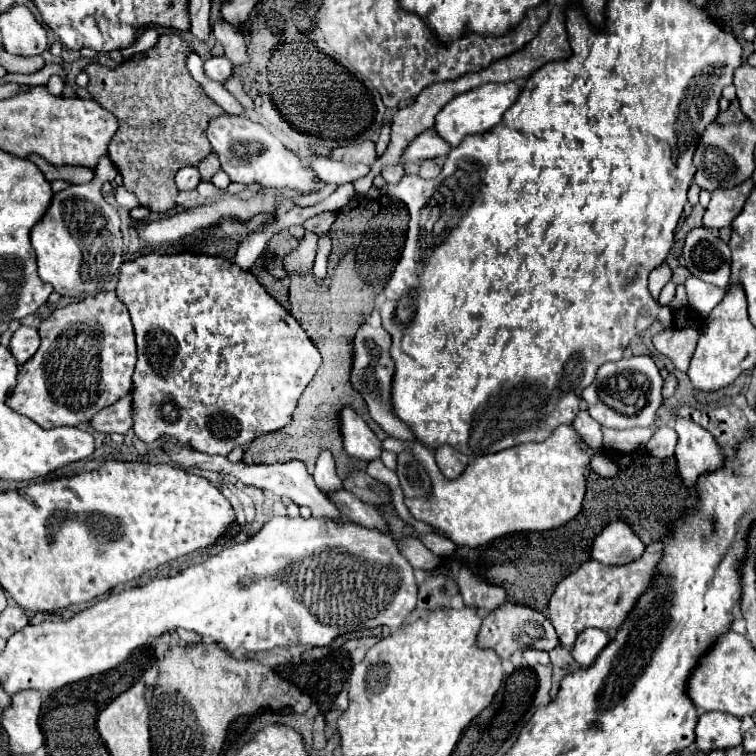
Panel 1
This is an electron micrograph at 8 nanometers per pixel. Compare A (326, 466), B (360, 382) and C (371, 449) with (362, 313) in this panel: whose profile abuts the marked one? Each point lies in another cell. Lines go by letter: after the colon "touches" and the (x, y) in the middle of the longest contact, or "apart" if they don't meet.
A: touches (334, 460)
B: touches (351, 366)
C: touches (340, 435)

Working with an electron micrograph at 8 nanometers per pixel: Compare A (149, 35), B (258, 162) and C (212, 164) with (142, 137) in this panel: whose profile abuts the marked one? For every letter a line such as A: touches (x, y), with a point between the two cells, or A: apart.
A: touches (152, 47)
B: touches (208, 127)
C: touches (204, 159)

